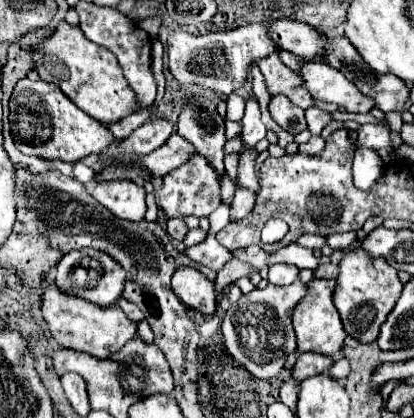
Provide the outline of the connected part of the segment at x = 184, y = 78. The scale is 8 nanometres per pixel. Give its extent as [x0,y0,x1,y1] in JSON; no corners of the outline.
[167,24,279,94]

